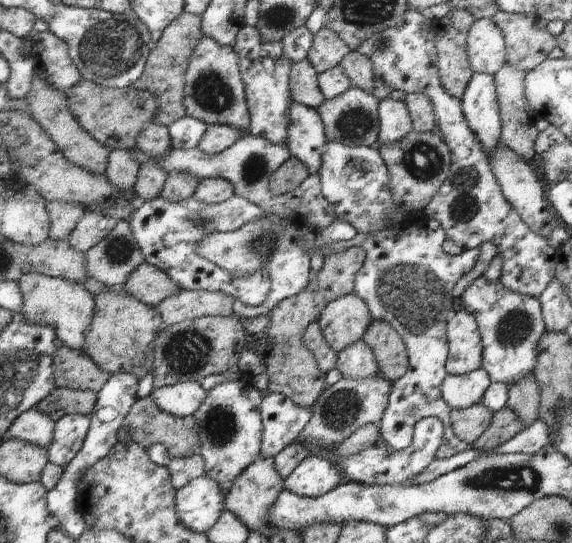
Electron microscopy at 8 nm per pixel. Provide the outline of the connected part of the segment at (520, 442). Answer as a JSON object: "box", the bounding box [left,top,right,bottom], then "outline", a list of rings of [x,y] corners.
{"box":[485,420,550,454],"outline":[[[535,420],[529,427],[523,428],[513,439],[485,454],[524,453],[536,454],[549,442],[550,429],[541,420]]]}

